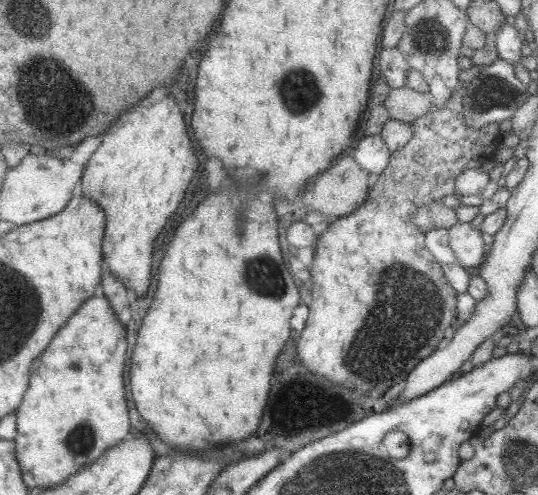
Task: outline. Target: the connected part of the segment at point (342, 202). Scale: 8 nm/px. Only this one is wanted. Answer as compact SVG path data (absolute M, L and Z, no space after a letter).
M338 156L313 183L311 204L307 208L322 216L323 226L330 224L336 221L336 218L356 211L356 208L365 202L371 179L370 174L362 169L352 156Z

